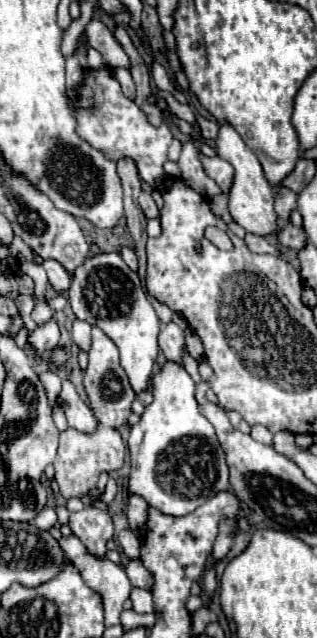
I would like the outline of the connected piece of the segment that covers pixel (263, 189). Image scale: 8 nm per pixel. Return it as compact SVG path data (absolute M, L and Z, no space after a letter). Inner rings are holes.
M227 122L219 124L219 134L217 134L215 142L217 142L217 146L215 146L217 156L227 160L235 170L233 186L229 190L229 212L231 212L233 220L237 224L241 224L247 232L257 234L257 236L267 236L267 234L277 232L277 214L273 210L273 200L275 200L273 198L273 188L265 180L263 168L261 168L257 156L247 148L243 138Z

